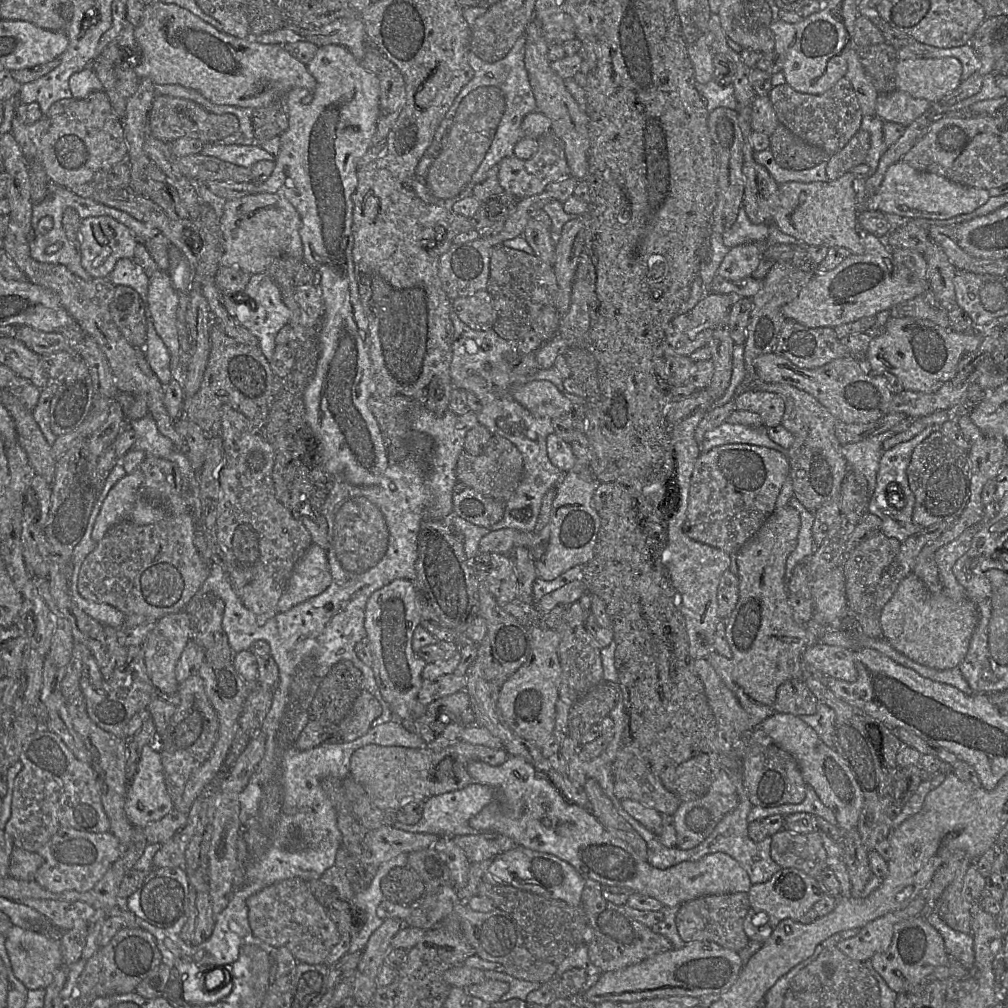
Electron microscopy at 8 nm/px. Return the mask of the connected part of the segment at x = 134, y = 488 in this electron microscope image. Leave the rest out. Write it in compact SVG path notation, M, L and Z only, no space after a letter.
M140 467L132 473L126 474L118 480L105 498L92 530L92 539L99 542L113 525L130 520L137 525L149 525L162 520L168 513L182 514L187 512L187 504L180 495L173 495L169 499L167 508L156 508L149 505L140 497L139 490L144 481L144 474Z

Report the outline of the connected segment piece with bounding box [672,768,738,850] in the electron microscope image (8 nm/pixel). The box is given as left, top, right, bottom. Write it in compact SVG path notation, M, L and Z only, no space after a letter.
M720 768L708 792L692 801L681 802L673 817L676 830L676 848L689 850L702 843L714 830L721 819L738 805L738 795L729 775L729 771Z

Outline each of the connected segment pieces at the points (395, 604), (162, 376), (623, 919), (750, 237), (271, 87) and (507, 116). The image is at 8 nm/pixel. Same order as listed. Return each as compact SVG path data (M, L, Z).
M396 579L373 592L367 600L365 628L371 643L374 677L382 697L398 720L417 721L426 712L427 706L419 702L418 693L423 682L422 671L427 663L412 647L413 634L418 625L417 587L411 580Z
M148 310L146 311L146 318L147 340L144 347L144 352L147 362L152 371L158 377L159 381L163 385L167 385L172 380L172 373L170 370L170 352L154 329L154 325Z
M586 878L581 903L588 926L592 928L592 939L588 943L588 957L601 972L616 971L674 949L665 936L653 932L650 927L632 918L624 909L624 905L607 901L601 891L602 884Z
M741 206L734 224L723 232L723 243L732 248L744 243L764 242L768 239L767 224L753 224Z
M158 1L146 6L142 21L134 30L134 37L140 48L140 63L135 68L139 78L149 78L155 84L182 85L198 91L214 104L258 109L280 103L294 88L313 91L317 85L307 66L292 57L284 46L236 38L176 4Z
M523 34L506 57L494 63L486 63L469 52L469 64L474 76L457 95L415 169L413 188L425 203L452 209L455 202L472 194L474 186L485 178L491 167L498 165L505 157L512 156L515 145L525 137L521 123L527 114L537 110L524 62L525 46L526 35Z

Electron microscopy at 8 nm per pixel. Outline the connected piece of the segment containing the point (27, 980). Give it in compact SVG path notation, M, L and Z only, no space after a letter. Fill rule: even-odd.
M13 925L5 935L7 950L14 976L28 989L46 989L63 964L62 945L59 937L51 937L42 931Z

